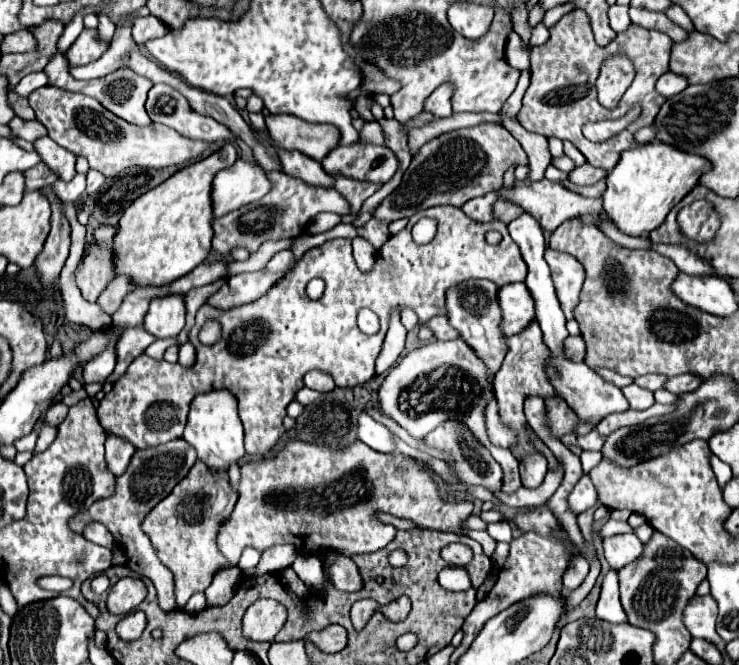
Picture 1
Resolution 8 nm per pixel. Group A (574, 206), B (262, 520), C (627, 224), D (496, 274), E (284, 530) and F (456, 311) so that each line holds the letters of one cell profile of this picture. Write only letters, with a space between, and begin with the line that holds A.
A
B E
C
D
F

